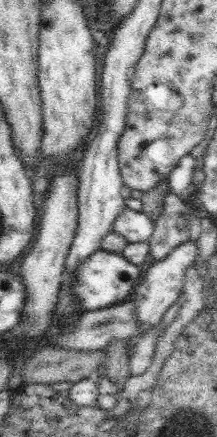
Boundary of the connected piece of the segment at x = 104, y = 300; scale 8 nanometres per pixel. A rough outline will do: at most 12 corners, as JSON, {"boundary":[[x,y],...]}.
{"boundary":[[99,249],[77,267],[81,308],[128,300],[141,267]]}

